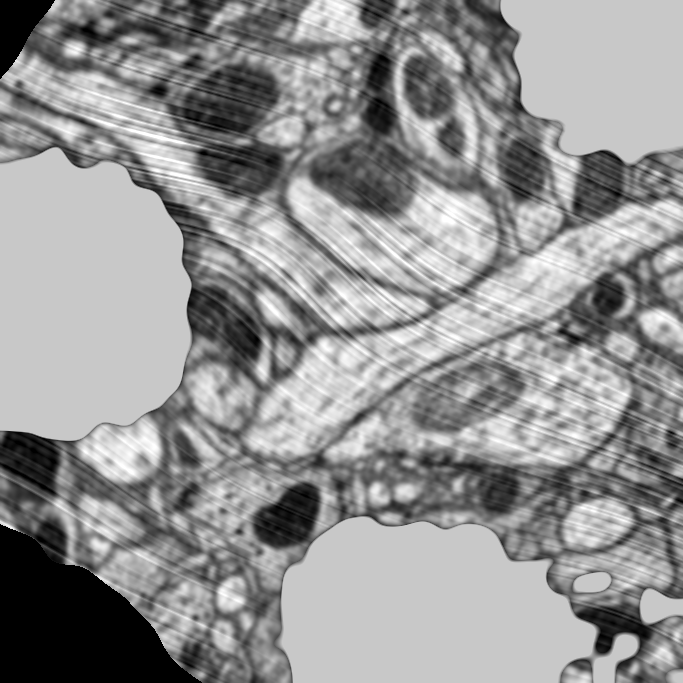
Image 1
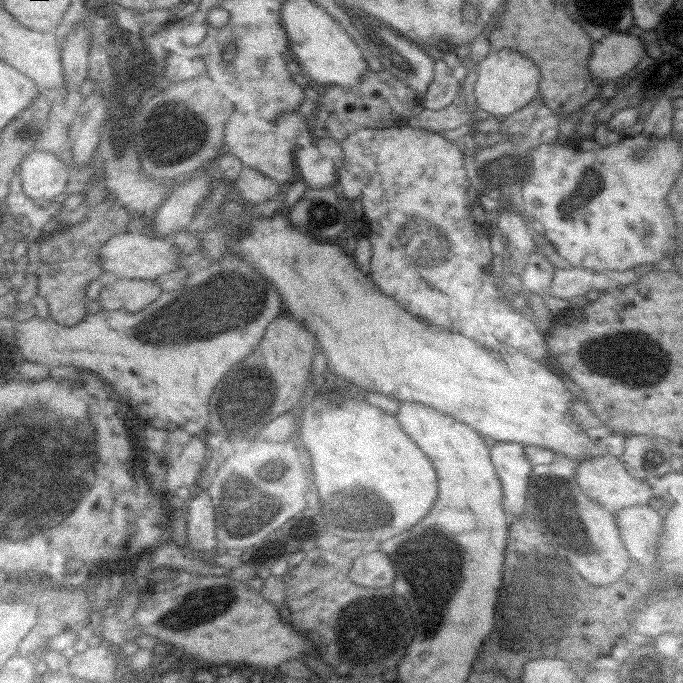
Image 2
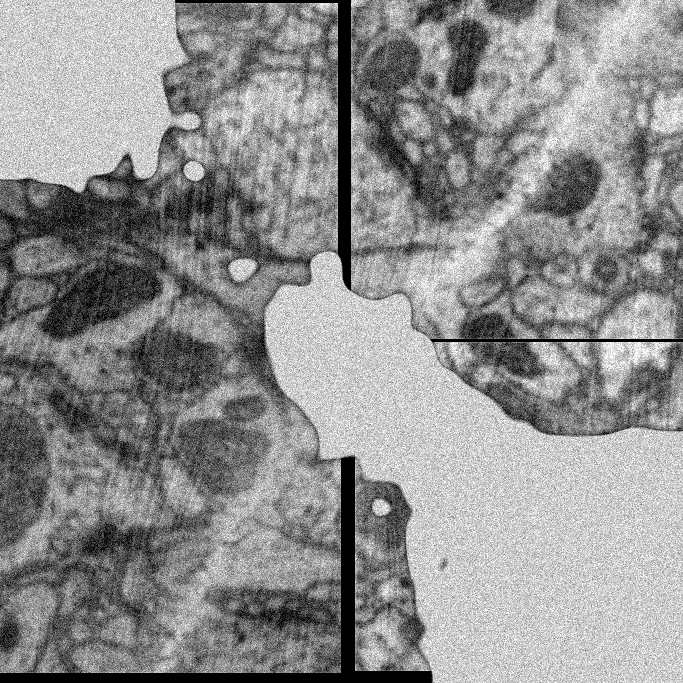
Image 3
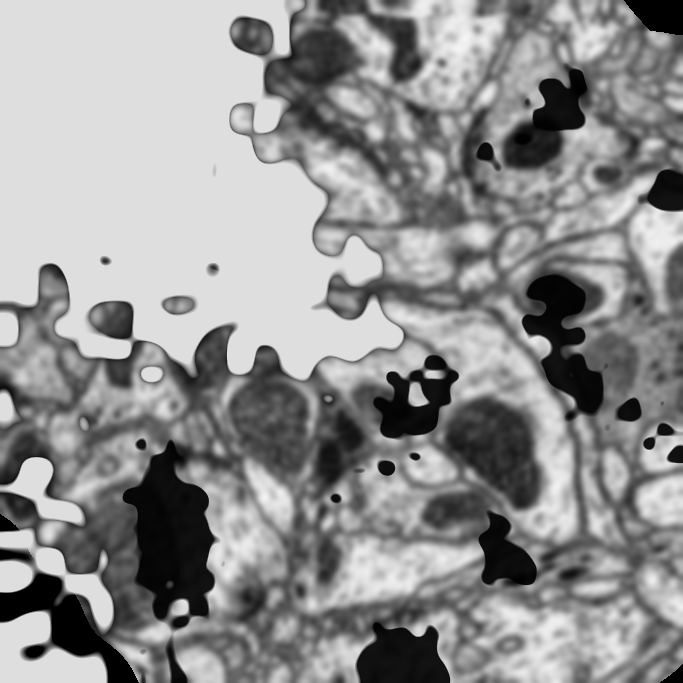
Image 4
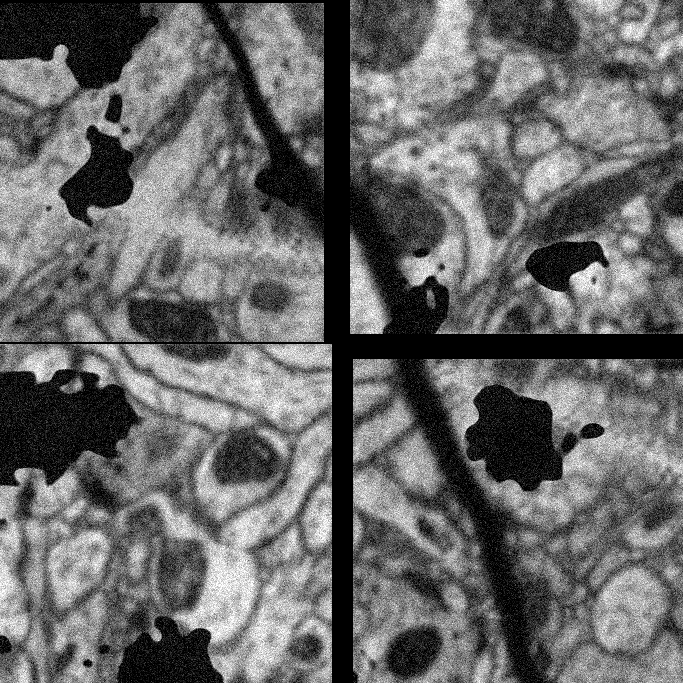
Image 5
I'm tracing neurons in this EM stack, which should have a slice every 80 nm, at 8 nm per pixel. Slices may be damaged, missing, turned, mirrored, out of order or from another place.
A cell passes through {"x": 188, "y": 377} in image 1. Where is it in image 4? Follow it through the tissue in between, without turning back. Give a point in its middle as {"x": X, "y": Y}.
{"x": 601, "y": 213}

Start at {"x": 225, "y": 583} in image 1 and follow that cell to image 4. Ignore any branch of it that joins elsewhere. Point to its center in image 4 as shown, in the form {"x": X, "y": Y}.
{"x": 592, "y": 32}

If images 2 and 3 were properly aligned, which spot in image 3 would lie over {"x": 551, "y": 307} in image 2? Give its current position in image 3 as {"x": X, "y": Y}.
{"x": 483, "y": 186}

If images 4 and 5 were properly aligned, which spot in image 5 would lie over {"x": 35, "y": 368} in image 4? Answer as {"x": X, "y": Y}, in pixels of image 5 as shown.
{"x": 584, "y": 106}

